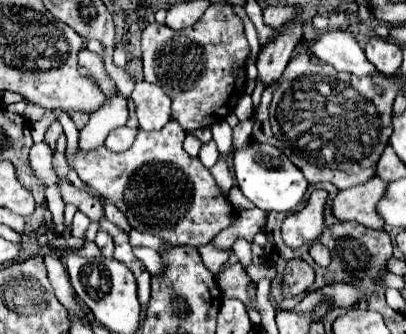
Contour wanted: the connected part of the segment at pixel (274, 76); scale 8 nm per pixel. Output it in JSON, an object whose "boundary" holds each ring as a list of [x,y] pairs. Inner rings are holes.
{"boundary":[[[295,21],[295,25],[287,25],[287,29],[279,29],[279,37],[271,45],[263,47],[263,53],[259,55],[257,61],[257,71],[259,71],[257,77],[265,87],[279,81],[289,59],[293,57],[293,49],[299,43],[301,35],[303,35],[303,25],[301,21]]]}

